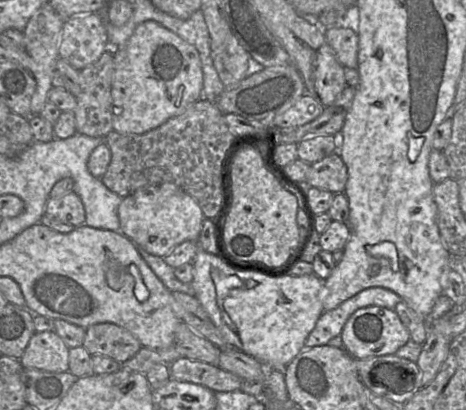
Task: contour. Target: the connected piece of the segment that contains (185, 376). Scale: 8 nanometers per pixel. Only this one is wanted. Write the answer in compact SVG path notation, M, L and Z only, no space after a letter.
M179 358L168 367L173 379L199 384L214 392L232 392L241 389L242 379L218 365Z

